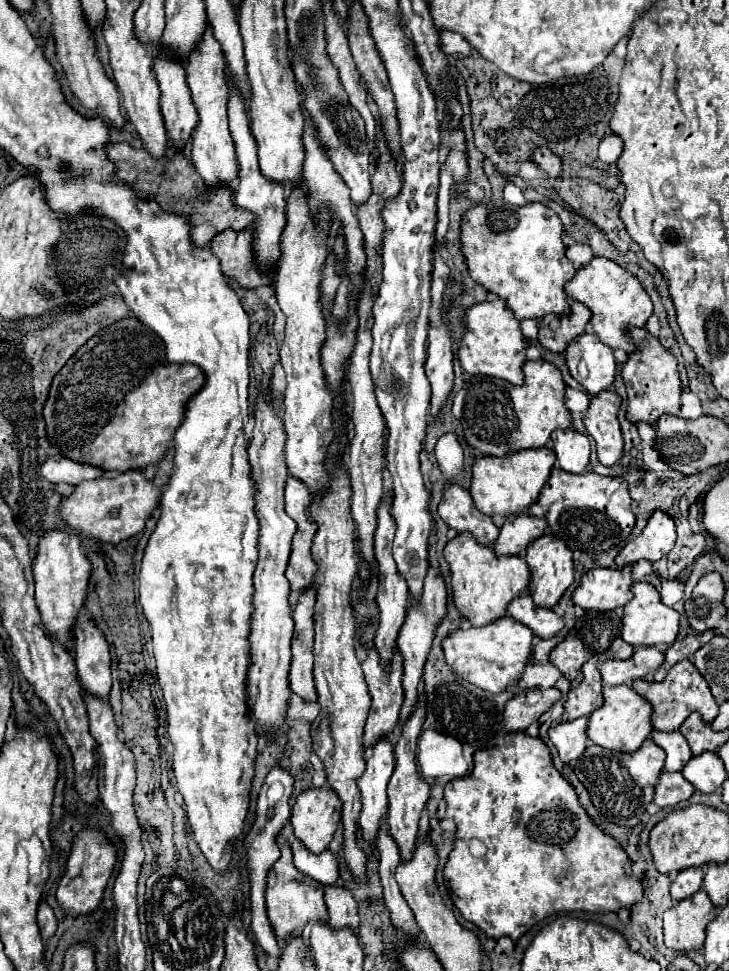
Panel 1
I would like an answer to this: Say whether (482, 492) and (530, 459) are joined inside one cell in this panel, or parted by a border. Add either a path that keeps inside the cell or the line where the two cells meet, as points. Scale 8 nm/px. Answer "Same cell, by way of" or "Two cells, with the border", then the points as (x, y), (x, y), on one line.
Same cell, by way of (488, 487), (511, 475)

